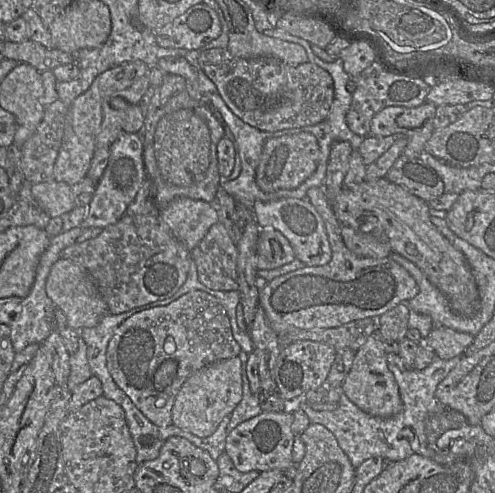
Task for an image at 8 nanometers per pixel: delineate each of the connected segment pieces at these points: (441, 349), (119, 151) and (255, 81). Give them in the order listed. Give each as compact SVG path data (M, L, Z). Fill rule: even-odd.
M433 327L423 343L443 360L460 357L473 343L474 336L445 327Z
M121 133L109 149L108 164L96 184L91 201L86 206L86 216L79 226L82 229L103 229L115 224L125 215L127 207L135 199L147 177L143 160L143 138L140 135L137 133Z
M214 48L200 54L199 66L215 84L228 108L242 121L261 131L276 132L318 124L326 118L334 100L332 77L327 71L309 61L290 66L276 57L243 59L233 56L225 48Z

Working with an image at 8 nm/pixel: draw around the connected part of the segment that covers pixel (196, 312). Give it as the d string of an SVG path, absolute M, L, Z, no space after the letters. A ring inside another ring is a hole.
M191 290L165 306L155 306L134 313L115 330L106 351L107 369L113 380L132 400L135 406L155 425L172 424L175 397L186 381L196 371L219 360L238 356L241 346L232 334L230 319L224 305L213 295L202 290ZM165 360L177 362L177 372L172 382L162 391L154 387L153 377Z

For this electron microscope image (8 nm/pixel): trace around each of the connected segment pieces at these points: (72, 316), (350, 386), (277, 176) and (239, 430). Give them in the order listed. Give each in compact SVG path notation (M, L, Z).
M60 258L52 265L45 290L50 300L64 313L69 326L77 331L96 326L109 313L95 282L84 269L71 260Z
M375 332L358 349L352 367L340 385L342 393L367 414L378 418L389 418L402 411L403 402L393 373L389 370L386 353Z
M308 132L284 135L265 141L256 169L255 181L264 192L290 190L299 187L316 170L320 148L316 137Z
M262 412L238 424L228 432L224 452L231 458L236 469L242 473L264 472L279 469L284 472L295 468L292 448L295 434L292 431L293 413Z

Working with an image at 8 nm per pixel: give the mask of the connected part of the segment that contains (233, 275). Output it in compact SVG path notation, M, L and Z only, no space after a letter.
M220 221L213 224L191 250L201 283L213 290L238 290L238 250Z

